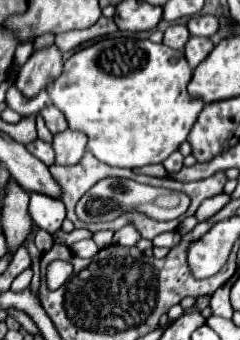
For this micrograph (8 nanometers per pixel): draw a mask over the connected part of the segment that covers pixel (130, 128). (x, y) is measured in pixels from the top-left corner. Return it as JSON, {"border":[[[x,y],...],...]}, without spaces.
{"border":[[[113,36],[87,46],[87,52],[75,52],[47,92],[67,116],[69,128],[87,134],[87,150],[97,160],[133,170],[163,162],[187,140],[203,110],[203,100],[187,92],[191,76],[183,52],[151,40]]]}

